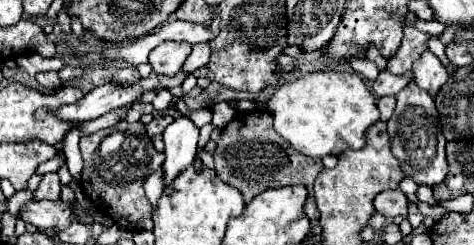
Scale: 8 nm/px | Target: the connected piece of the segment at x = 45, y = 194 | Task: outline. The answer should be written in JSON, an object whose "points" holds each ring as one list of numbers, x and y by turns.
{"points":[[57,172,45,174,39,188,35,190,35,200,59,200,61,196,61,184]]}

